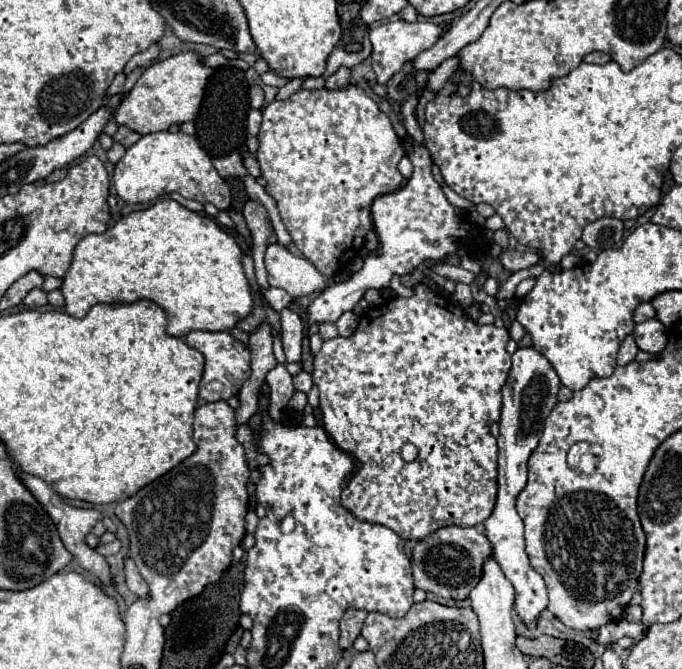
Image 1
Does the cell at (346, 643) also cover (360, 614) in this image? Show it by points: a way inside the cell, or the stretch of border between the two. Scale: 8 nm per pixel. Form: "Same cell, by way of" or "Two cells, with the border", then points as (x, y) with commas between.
Same cell, by way of (348, 641)

